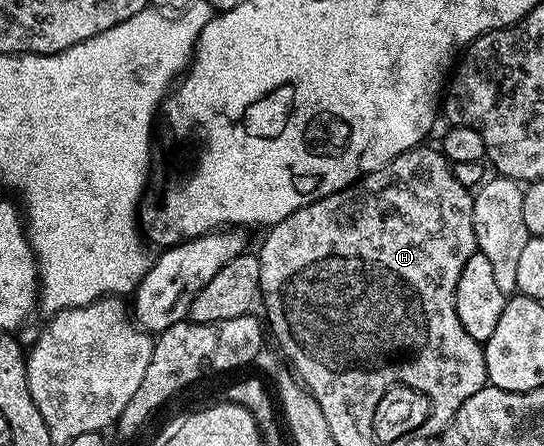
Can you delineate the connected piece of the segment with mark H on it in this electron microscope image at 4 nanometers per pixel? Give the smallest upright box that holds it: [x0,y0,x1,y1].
[258,144,489,414]

